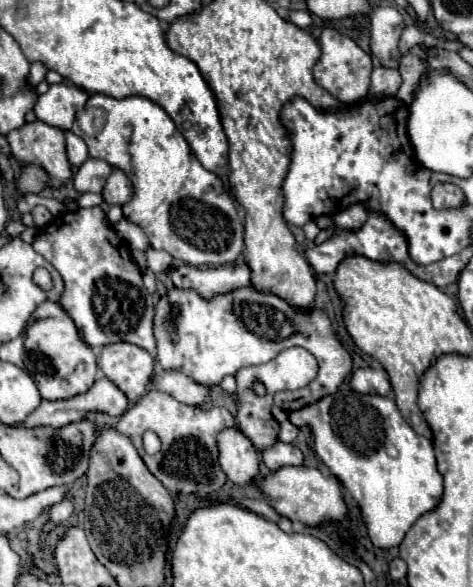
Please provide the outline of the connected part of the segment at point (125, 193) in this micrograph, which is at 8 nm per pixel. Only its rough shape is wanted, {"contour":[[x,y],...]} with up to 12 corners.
{"contour":[[114,169],[102,197],[108,205],[124,205],[132,199],[132,183]]}

